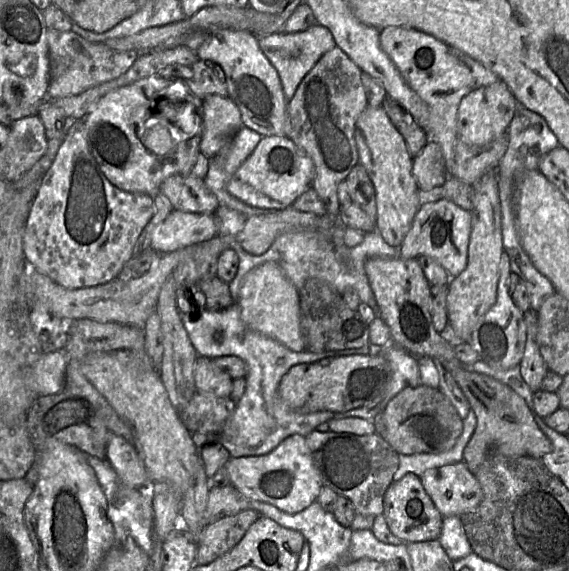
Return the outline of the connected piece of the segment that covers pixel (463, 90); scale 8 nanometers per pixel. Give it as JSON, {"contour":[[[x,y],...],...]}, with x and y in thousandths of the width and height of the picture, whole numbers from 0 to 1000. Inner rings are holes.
{"contour":[[[680,47],[668,54],[668,81],[703,126],[714,147],[754,189],[752,242],[775,261],[786,312],[798,312],[803,200],[810,173],[826,161],[863,149],[879,137],[844,109],[745,56]]]}

